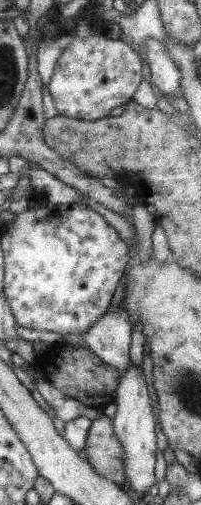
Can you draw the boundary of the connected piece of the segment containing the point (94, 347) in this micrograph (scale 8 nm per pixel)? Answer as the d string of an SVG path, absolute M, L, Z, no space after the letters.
M123 299L118 311L113 313L108 310L96 324L90 326L88 332L80 334L85 346L112 366L120 376L125 374L132 364L129 355L132 325L124 310L124 302Z

